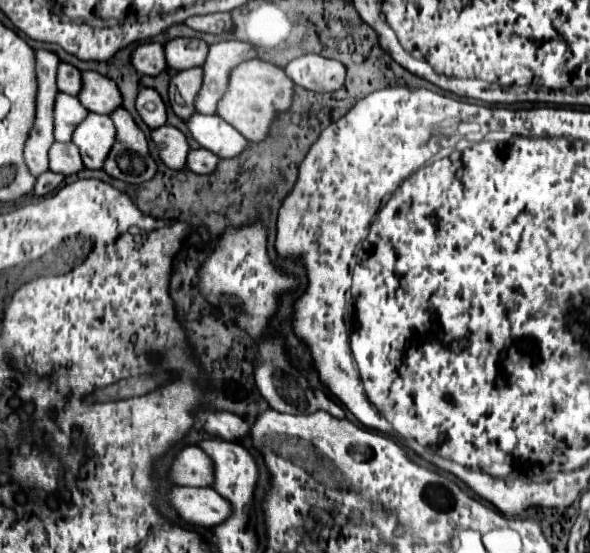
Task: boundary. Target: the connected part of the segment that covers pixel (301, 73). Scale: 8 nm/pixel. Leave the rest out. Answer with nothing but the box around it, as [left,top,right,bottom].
[288,55,346,91]

